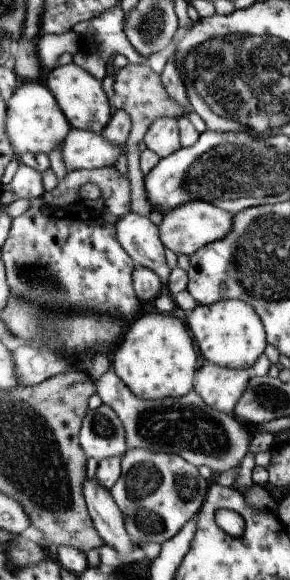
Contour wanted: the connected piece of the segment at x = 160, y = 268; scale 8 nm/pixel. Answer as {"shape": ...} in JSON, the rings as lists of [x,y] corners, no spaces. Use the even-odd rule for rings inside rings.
{"shape":[[[132,212],[119,218],[115,225],[118,227],[119,242],[134,259],[135,265],[155,271],[167,288],[172,270],[165,259],[165,245],[158,226],[149,217]]]}

